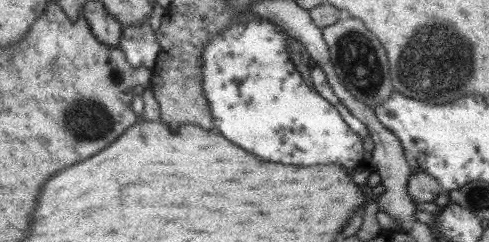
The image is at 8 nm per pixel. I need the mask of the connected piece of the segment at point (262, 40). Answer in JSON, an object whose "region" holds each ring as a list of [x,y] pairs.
{"region":[[[254,20],[254,21],[249,21],[249,22],[247,22],[247,23],[241,23],[241,22],[239,22],[239,21],[237,21],[237,22],[236,22],[236,23],[235,23],[235,24],[233,24],[233,25],[232,25],[232,26],[231,26],[231,28],[230,28],[230,29],[229,29],[229,30],[228,30],[228,31],[223,31],[223,32],[221,32],[221,34],[219,34],[219,36],[216,36],[216,37],[214,37],[214,38],[213,38],[213,39],[212,39],[212,40],[211,40],[211,41],[210,41],[210,44],[209,44],[209,45],[206,45],[206,47],[204,47],[204,54],[203,54],[203,79],[202,79],[202,80],[203,80],[203,93],[204,93],[204,94],[205,94],[205,97],[206,97],[206,98],[207,98],[207,101],[208,101],[208,102],[209,102],[209,105],[210,105],[210,108],[211,108],[211,113],[213,113],[213,117],[215,117],[215,127],[217,127],[217,129],[219,129],[219,131],[221,131],[221,133],[223,133],[223,135],[225,135],[225,137],[227,137],[227,139],[229,139],[229,141],[231,141],[231,143],[235,143],[235,145],[239,145],[239,147],[241,147],[241,149],[245,149],[245,151],[249,151],[249,153],[253,153],[253,155],[257,155],[257,157],[261,157],[261,159],[265,159],[265,161],[279,161],[279,163],[283,163],[283,165],[315,165],[315,163],[335,163],[335,165],[343,165],[343,167],[345,167],[345,169],[347,169],[347,171],[349,171],[349,173],[351,173],[351,175],[355,175],[355,173],[359,173],[359,169],[365,169],[365,173],[367,173],[367,177],[359,177],[359,179],[353,179],[353,181],[355,181],[355,183],[357,183],[357,185],[365,185],[365,183],[367,183],[367,178],[368,178],[368,176],[369,176],[369,175],[371,175],[371,173],[373,173],[373,172],[376,172],[376,171],[377,171],[377,166],[376,166],[376,165],[375,165],[375,162],[374,162],[374,161],[373,161],[373,160],[372,160],[372,159],[371,159],[371,158],[370,158],[370,157],[368,157],[368,154],[367,154],[367,153],[366,153],[366,152],[365,152],[365,149],[364,149],[364,148],[363,148],[363,144],[362,144],[362,142],[363,142],[363,141],[362,141],[362,140],[361,140],[361,139],[359,139],[359,137],[357,137],[357,135],[355,135],[355,133],[353,133],[353,132],[351,132],[351,128],[350,128],[350,127],[349,127],[349,126],[348,126],[348,125],[347,125],[347,124],[346,124],[346,123],[345,123],[345,121],[343,121],[343,118],[342,118],[342,117],[341,117],[341,114],[340,114],[340,113],[339,113],[339,112],[338,112],[338,111],[337,111],[337,109],[335,109],[335,107],[333,107],[333,105],[331,105],[331,104],[330,104],[330,103],[329,103],[329,102],[328,102],[328,101],[327,101],[327,100],[326,100],[326,99],[325,99],[325,98],[324,98],[324,97],[321,97],[321,94],[320,94],[320,93],[319,93],[319,92],[316,92],[316,91],[313,91],[313,89],[311,89],[311,87],[309,87],[309,85],[307,85],[307,83],[306,83],[306,82],[305,82],[305,81],[304,81],[304,80],[303,80],[303,77],[302,77],[302,76],[301,76],[301,73],[299,73],[299,71],[297,71],[297,67],[296,67],[296,66],[295,66],[295,65],[294,65],[294,63],[293,63],[293,62],[292,62],[292,59],[291,59],[291,58],[290,58],[290,56],[289,56],[289,51],[288,51],[288,50],[287,50],[287,39],[291,39],[291,36],[289,36],[289,34],[287,34],[287,32],[285,32],[285,30],[283,30],[283,28],[281,28],[281,27],[278,27],[278,26],[275,26],[275,24],[274,24],[274,23],[271,23],[271,22],[270,22],[270,21],[267,21],[267,20]]]}

